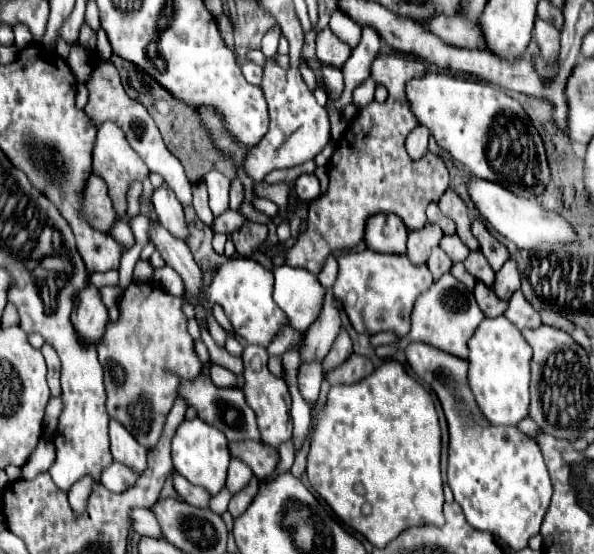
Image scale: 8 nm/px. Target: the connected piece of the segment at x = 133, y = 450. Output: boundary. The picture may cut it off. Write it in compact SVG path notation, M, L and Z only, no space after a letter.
M109 421L109 439L111 439L111 455L115 461L133 467L135 471L145 471L147 449L141 447L135 437L117 421Z

